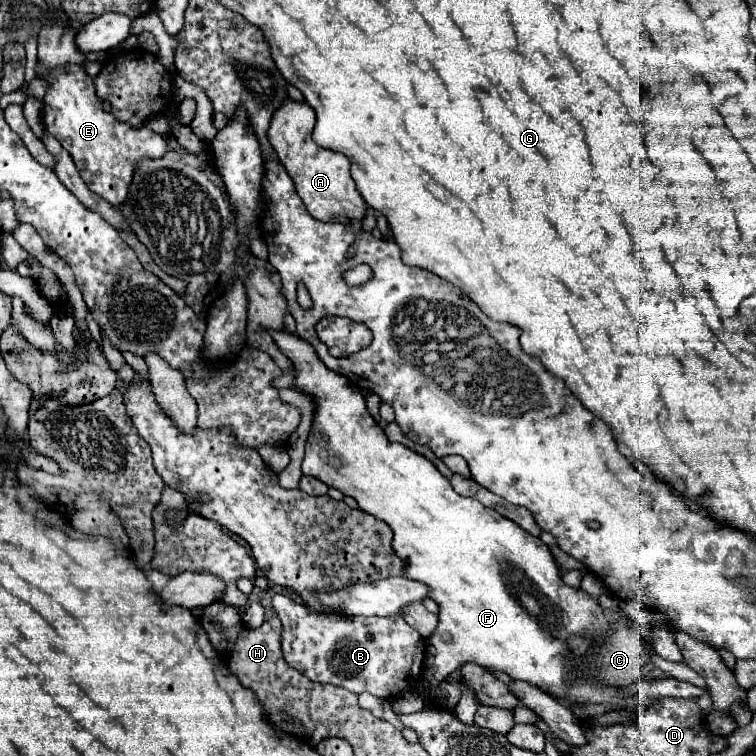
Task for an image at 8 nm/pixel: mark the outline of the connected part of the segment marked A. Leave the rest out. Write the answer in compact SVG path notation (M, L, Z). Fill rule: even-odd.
M286 100L284 106L276 110L268 128L268 138L278 154L278 160L294 180L296 192L312 218L344 224L352 224L352 220L364 220L368 206L350 176L350 160L344 154L320 148L312 140L312 112L314 110L306 102L294 100Z

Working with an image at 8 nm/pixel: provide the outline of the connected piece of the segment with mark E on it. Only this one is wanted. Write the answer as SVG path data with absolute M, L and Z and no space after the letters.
M78 64L54 70L38 68L38 76L44 76L50 82L42 110L44 128L70 152L86 186L112 206L120 206L128 196L136 166L144 158L162 158L168 152L168 140L148 126L130 128L104 112L102 102L96 98L92 78Z

